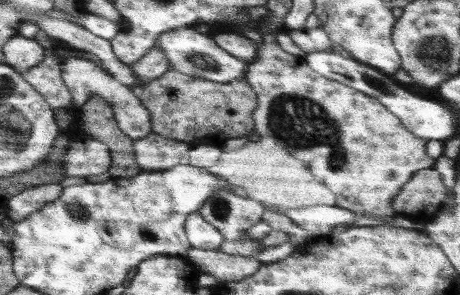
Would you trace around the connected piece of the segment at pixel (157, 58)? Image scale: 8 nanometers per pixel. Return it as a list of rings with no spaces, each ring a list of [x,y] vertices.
[[[155,44],[149,51],[131,64],[131,70],[137,74],[137,83],[129,85],[133,93],[138,93],[143,85],[161,77],[170,70],[169,58]]]

